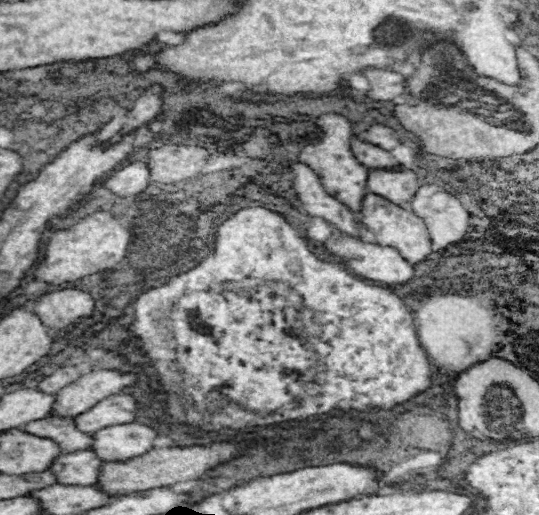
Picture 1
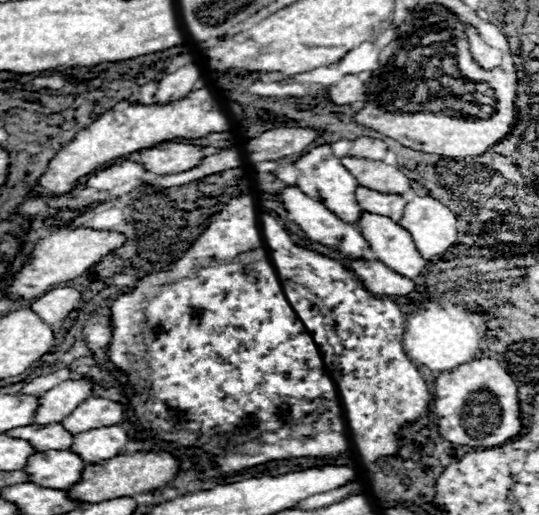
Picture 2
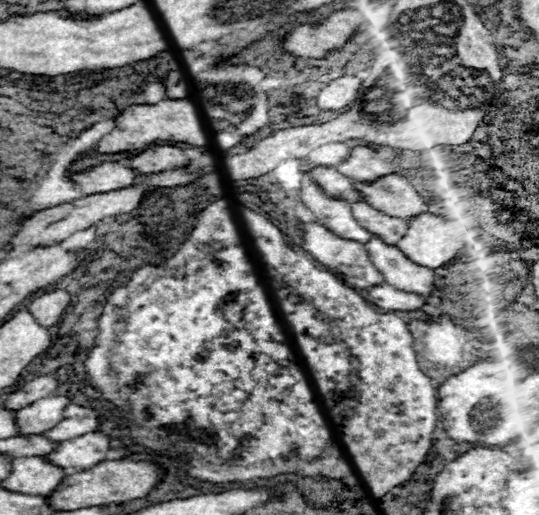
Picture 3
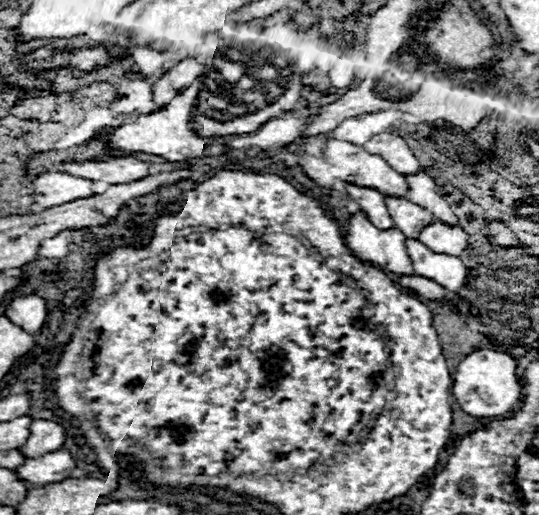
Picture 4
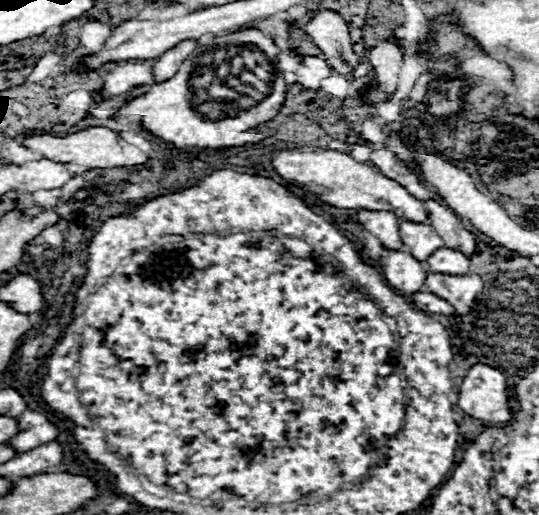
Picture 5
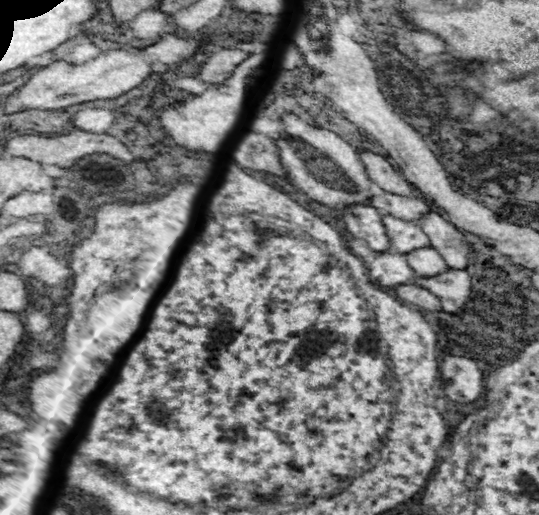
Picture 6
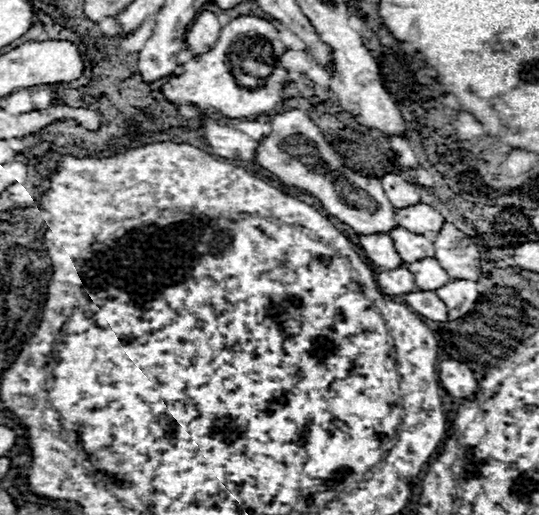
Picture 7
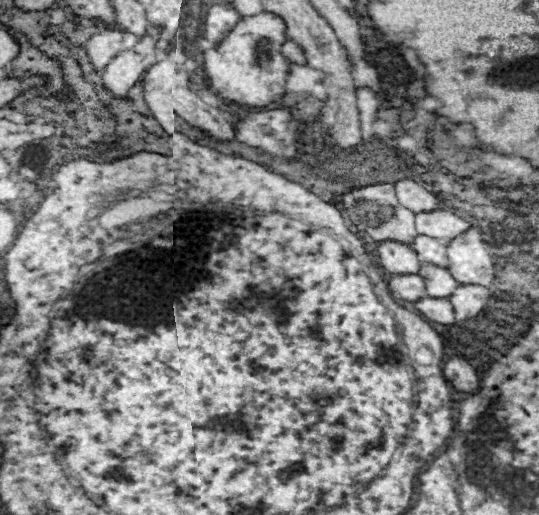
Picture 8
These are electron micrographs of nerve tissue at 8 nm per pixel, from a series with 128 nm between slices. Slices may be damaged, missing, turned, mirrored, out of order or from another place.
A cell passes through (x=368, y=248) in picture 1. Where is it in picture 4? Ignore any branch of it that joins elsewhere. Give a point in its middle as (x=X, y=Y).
(x=427, y=288)

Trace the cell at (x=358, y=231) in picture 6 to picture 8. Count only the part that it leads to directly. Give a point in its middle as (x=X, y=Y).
(x=396, y=258)

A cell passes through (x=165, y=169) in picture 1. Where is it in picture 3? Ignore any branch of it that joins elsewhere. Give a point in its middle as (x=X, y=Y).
(x=160, y=159)

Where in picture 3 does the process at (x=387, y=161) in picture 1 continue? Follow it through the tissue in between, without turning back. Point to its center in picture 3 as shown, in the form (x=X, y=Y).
(x=390, y=194)

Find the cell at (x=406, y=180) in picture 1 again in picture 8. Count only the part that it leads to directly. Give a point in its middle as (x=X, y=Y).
(x=430, y=251)

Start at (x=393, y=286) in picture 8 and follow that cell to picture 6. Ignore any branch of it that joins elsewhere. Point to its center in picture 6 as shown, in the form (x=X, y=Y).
(x=389, y=269)

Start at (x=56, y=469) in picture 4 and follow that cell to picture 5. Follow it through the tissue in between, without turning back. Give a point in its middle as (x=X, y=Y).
(x=32, y=464)

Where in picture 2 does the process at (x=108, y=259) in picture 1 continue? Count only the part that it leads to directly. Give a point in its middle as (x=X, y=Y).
(x=65, y=256)

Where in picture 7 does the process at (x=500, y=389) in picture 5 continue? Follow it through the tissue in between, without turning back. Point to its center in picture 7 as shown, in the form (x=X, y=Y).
(x=457, y=377)

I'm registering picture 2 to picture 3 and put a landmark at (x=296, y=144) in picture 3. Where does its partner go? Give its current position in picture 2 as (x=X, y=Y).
(x=297, y=137)

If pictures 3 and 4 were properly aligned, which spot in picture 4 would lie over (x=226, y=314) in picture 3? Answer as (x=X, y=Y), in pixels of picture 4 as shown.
(x=216, y=308)

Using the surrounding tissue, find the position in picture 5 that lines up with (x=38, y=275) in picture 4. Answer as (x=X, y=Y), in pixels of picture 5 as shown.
(x=50, y=265)

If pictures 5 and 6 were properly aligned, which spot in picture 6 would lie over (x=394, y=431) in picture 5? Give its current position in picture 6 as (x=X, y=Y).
(x=375, y=420)

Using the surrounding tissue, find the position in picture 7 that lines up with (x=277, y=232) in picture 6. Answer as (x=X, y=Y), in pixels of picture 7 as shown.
(x=283, y=236)

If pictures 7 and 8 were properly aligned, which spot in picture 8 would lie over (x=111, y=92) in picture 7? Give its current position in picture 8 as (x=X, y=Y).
(x=118, y=112)

